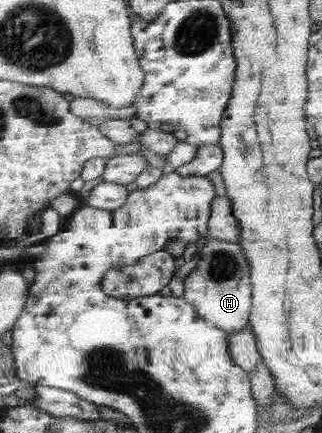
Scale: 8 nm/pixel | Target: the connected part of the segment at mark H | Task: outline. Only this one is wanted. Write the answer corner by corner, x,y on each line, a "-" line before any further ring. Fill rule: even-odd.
207,239
198,253
197,265
184,280
183,297
196,306
199,314
229,334
249,325
253,306
250,262
240,244
228,240

